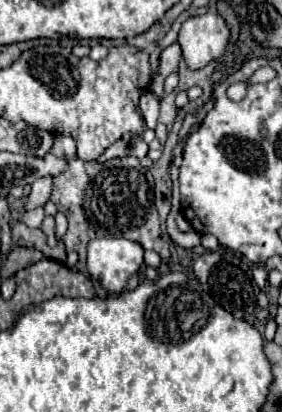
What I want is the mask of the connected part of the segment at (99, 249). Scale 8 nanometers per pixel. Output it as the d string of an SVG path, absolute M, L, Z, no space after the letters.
M96 238L88 244L88 272L106 292L122 292L130 276L138 274L144 264L144 248L128 238Z

